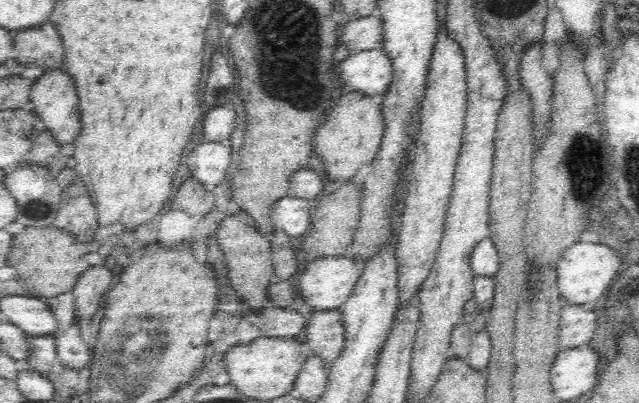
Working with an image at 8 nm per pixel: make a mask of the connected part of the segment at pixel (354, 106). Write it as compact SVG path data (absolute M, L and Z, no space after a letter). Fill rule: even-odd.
M356 92L342 96L338 104L328 110L326 122L316 130L316 138L313 138L313 152L318 154L324 166L319 170L323 179L328 179L332 184L352 180L360 168L376 158L383 130L383 110L380 104L373 104L370 98Z

